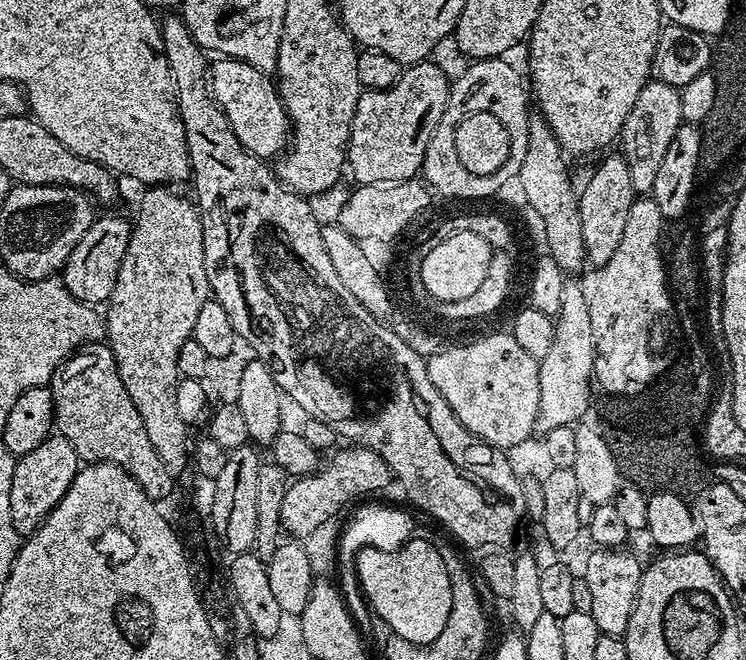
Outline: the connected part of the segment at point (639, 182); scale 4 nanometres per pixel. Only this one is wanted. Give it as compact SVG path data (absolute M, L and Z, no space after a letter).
M649 82L645 84L642 94L638 94L638 102L630 110L624 123L622 154L630 166L634 190L637 194L651 193L654 178L658 178L658 170L662 166L662 158L666 158L666 150L670 150L670 142L674 142L674 134L678 134L682 123L682 102L677 89L669 84Z

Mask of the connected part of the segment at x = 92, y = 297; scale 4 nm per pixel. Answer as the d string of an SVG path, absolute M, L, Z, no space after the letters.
M100 216L93 219L90 230L82 234L82 242L74 246L70 258L62 269L62 279L66 290L78 302L93 306L103 305L111 300L112 291L118 282L118 270L122 266L122 258L126 258L128 239L132 237L133 221L124 216Z

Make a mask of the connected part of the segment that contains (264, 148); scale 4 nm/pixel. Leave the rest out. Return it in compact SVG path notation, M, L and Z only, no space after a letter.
M220 58L211 65L210 79L217 104L226 114L238 142L265 162L279 157L290 144L290 121L273 77L241 60Z

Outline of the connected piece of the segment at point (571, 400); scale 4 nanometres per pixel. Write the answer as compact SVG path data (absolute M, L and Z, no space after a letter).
M565 275L565 289L562 290L562 310L556 317L556 328L554 345L550 352L540 361L539 374L539 418L537 427L543 432L548 433L552 429L562 426L569 426L577 423L590 406L590 384L594 382L594 360L596 358L594 336L592 334L592 321L590 319L590 303L587 291L583 290L577 275Z

